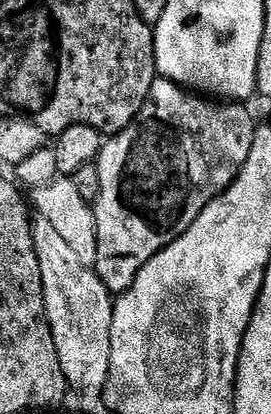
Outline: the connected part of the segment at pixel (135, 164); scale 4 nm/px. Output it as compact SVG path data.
M158 77L151 85L151 93L146 97L143 109L137 114L136 121L127 129L120 131L118 135L104 140L101 154L97 156L96 161L99 169L99 197L93 207L93 216L97 222L99 253L95 270L110 293L126 291L135 281L139 269L143 269L143 265L147 265L147 261L151 261L151 257L158 255L164 247L174 243L183 233L187 233L187 229L191 229L195 217L199 217L199 213L203 213L203 209L207 209L209 202L222 195L237 179L237 175L243 169L243 165L251 153L255 130L255 122L253 123L253 119L245 107L248 106L237 101L214 101L212 98L202 97L200 94L180 87L177 83L172 83L169 79Z

